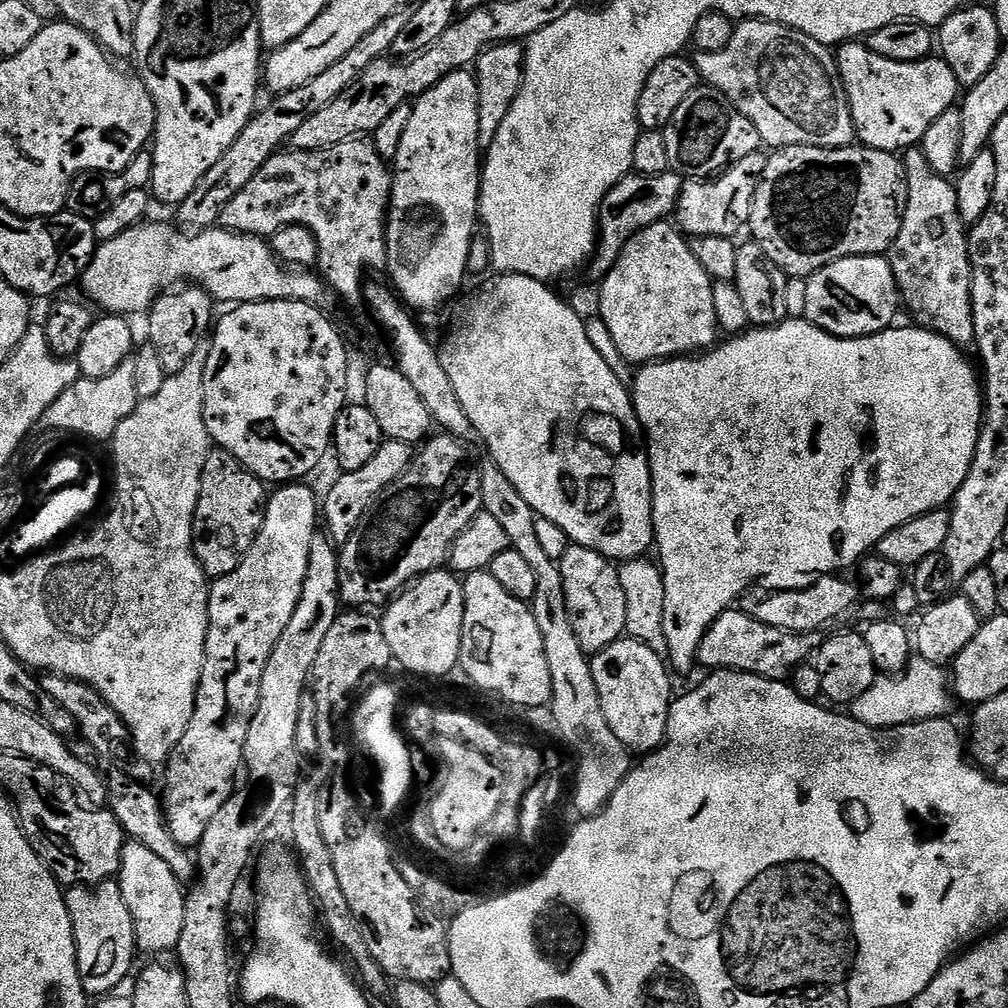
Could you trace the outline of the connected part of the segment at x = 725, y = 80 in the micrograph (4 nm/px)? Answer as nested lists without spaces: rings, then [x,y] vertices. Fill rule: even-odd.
[[[742,20],[736,24],[730,46],[713,52],[696,52],[694,63],[700,71],[700,79],[707,87],[717,88],[733,106],[758,130],[761,141],[769,149],[805,144],[815,148],[846,148],[856,140],[856,127],[836,57],[829,45],[802,34],[797,28],[776,24],[772,20]]]

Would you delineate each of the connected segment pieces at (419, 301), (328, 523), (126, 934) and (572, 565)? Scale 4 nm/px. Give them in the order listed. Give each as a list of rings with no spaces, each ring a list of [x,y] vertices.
[[[468,70],[452,72],[446,78],[439,80],[433,88],[416,97],[412,104],[410,123],[406,125],[406,134],[402,134],[402,143],[398,146],[398,154],[394,161],[392,197],[388,203],[388,262],[386,266],[388,270],[392,270],[393,281],[391,280],[391,283],[394,285],[395,291],[399,293],[409,309],[415,310],[417,313],[432,312],[435,308],[450,303],[456,295],[458,295],[457,297],[461,295],[460,287],[464,284],[464,276],[469,275],[468,255],[474,239],[472,231],[478,228],[481,175],[482,149],[480,147],[480,135],[478,134],[478,86],[476,85],[476,77]]]
[[[385,440],[382,447],[378,450],[378,454],[374,454],[374,458],[370,458],[370,462],[366,462],[366,466],[361,466],[359,470],[353,472],[340,472],[337,480],[333,482],[332,489],[328,492],[328,497],[322,500],[322,524],[326,529],[327,535],[333,544],[343,546],[350,538],[350,534],[356,529],[356,524],[366,514],[366,510],[371,508],[376,497],[384,492],[395,480],[398,479],[403,472],[408,471],[408,465],[412,463],[414,455],[413,445],[406,442],[394,442],[393,440]]]
[[[110,879],[95,886],[72,886],[67,889],[64,901],[74,930],[76,961],[84,991],[89,997],[99,998],[119,989],[116,987],[132,968],[132,959],[138,956],[134,922],[119,883]]]
[[[569,546],[558,563],[562,574],[562,586],[566,590],[566,610],[570,610],[570,622],[574,626],[574,635],[582,645],[582,650],[589,654],[606,650],[606,646],[621,639],[626,632],[626,594],[622,590],[619,567],[602,554],[579,546]]]

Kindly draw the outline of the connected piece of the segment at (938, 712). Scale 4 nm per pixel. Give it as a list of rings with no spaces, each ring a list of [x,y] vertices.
[[[913,655],[904,671],[899,674],[880,674],[876,681],[850,706],[850,715],[858,722],[871,728],[897,728],[903,724],[913,724],[919,720],[938,720],[949,715],[948,711],[954,705],[954,692],[950,687],[950,676],[941,665],[926,662],[926,658]]]

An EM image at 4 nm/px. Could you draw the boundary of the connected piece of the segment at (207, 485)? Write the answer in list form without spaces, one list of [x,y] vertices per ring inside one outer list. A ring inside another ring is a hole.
[[[213,447],[202,466],[198,506],[192,515],[192,549],[200,569],[209,578],[219,578],[238,570],[242,558],[262,530],[268,509],[269,489],[234,454]]]

